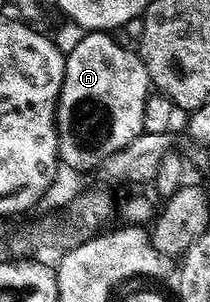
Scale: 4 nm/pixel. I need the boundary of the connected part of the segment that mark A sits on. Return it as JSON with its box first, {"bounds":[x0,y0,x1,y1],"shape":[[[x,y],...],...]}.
{"bounds":[55,31,152,171],"shape":[[[93,31],[82,36],[68,50],[65,55],[65,77],[61,85],[61,93],[59,100],[55,106],[55,128],[57,129],[57,145],[59,146],[59,158],[64,168],[72,167],[75,171],[87,171],[90,169],[98,169],[107,157],[113,157],[113,153],[117,153],[117,149],[125,149],[125,145],[129,145],[129,141],[133,141],[136,137],[143,134],[143,118],[145,117],[145,101],[149,92],[152,90],[151,78],[145,69],[145,65],[139,59],[138,54],[134,50],[131,51],[127,47],[122,47],[114,38],[114,34],[105,31]]]}

